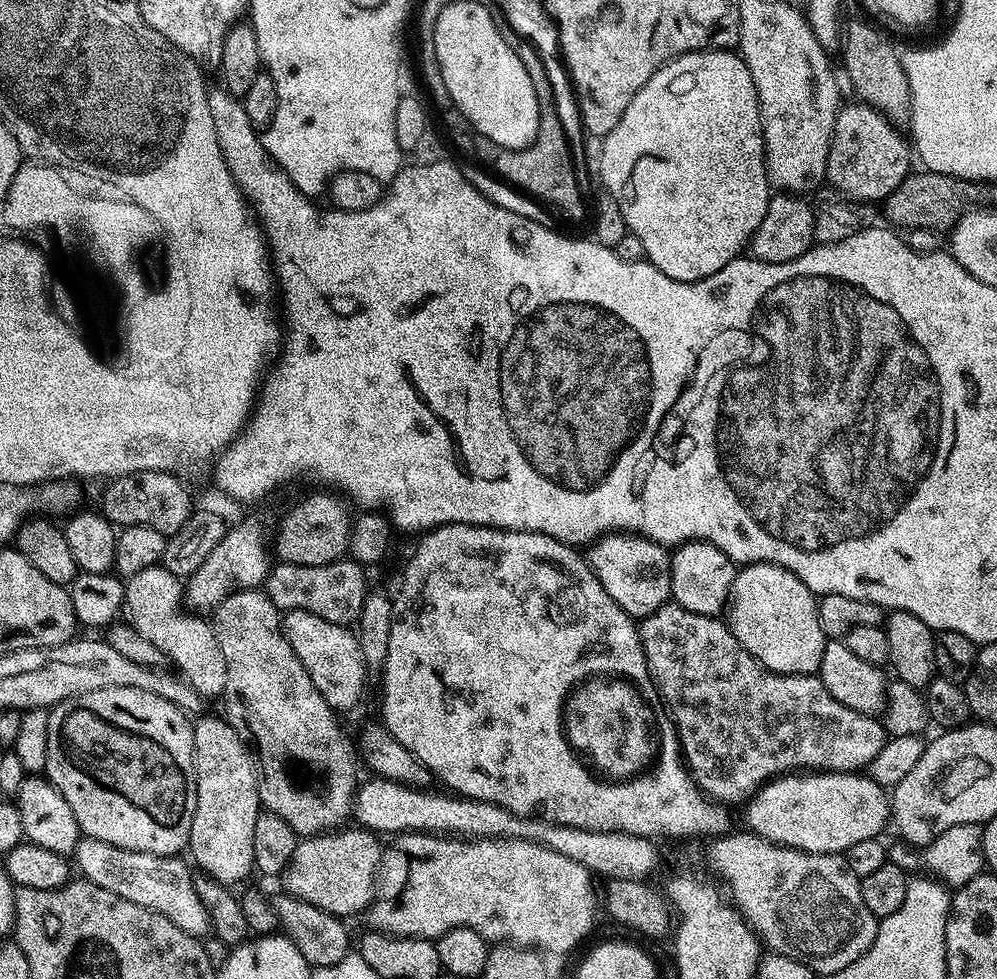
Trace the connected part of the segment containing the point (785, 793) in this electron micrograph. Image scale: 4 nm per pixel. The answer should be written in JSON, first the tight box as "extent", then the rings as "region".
{"extent":[747,772,890,854],"region":[[[816,772],[815,774],[784,774],[773,778],[758,789],[756,795],[747,801],[747,827],[785,848],[800,848],[803,852],[814,854],[843,854],[854,842],[875,840],[890,820],[890,796],[866,774],[855,772]]]}

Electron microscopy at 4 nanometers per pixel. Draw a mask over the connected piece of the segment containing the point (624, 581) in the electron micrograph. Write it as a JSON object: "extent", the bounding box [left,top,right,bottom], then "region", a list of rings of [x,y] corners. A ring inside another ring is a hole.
{"extent":[586,534,672,618],"region":[[[606,534],[587,549],[586,559],[598,582],[602,582],[606,594],[614,598],[614,602],[627,616],[643,618],[669,603],[672,595],[672,557],[665,545],[646,540],[639,534]]]}

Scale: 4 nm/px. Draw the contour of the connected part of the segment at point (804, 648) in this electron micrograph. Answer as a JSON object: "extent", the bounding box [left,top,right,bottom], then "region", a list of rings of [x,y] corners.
{"extent":[726,564,826,676],"region":[[[750,564],[741,567],[734,578],[726,605],[726,623],[729,630],[734,634],[734,638],[738,638],[740,645],[743,646],[759,664],[766,666],[768,671],[783,672],[786,676],[811,676],[820,671],[820,663],[822,662],[822,654],[824,653],[824,645],[826,643],[826,637],[822,634],[822,626],[818,626],[817,603],[817,597],[790,570],[786,570],[777,564]]]}

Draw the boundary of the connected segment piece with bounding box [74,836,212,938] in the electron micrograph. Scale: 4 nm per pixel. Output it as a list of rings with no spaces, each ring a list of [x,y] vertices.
[[[84,836],[76,844],[74,864],[75,860],[80,867],[79,875],[94,886],[102,886],[102,890],[110,890],[110,894],[126,898],[126,902],[146,906],[170,918],[178,930],[186,930],[186,934],[191,936],[204,938],[212,932],[212,920],[196,889],[193,869],[188,869],[180,856],[131,852],[122,850],[122,846],[110,846],[110,842],[98,842]]]

